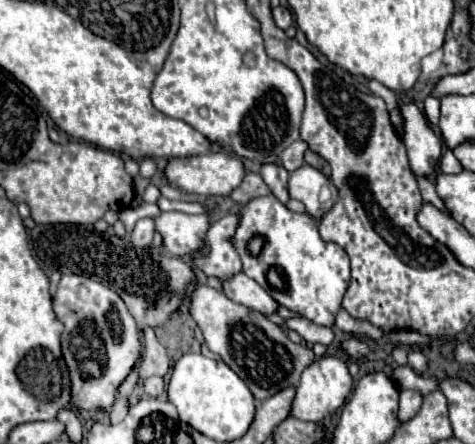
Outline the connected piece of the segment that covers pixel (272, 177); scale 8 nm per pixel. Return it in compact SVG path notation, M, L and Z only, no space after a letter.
M264 163L260 167L260 175L262 179L266 181L266 185L272 189L272 193L282 201L286 203L288 201L288 171L282 167L282 165L276 165L276 163Z

